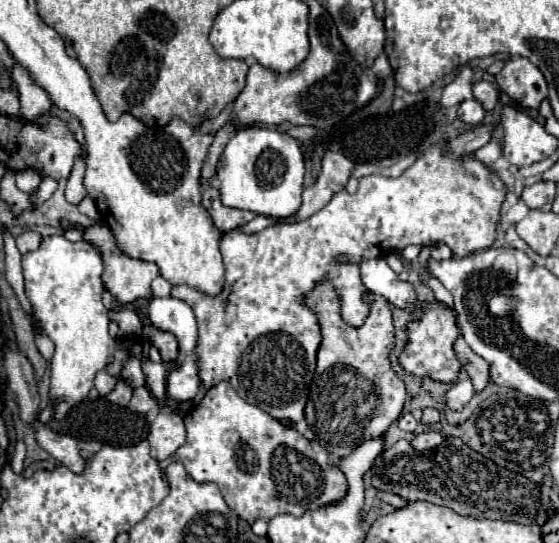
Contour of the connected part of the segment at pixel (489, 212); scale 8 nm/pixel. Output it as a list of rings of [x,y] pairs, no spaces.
[[[434,143],[422,149],[418,161],[400,177],[364,177],[360,179],[358,193],[350,195],[340,191],[332,201],[312,217],[300,223],[282,223],[266,227],[260,233],[246,235],[240,227],[226,231],[220,239],[220,251],[226,265],[226,285],[216,297],[208,297],[190,287],[174,287],[172,295],[188,303],[198,319],[198,369],[206,389],[228,381],[238,395],[272,415],[274,419],[300,421],[304,419],[304,407],[310,393],[310,381],[316,371],[316,351],[322,343],[322,331],[318,327],[316,313],[304,303],[306,295],[322,283],[326,277],[334,285],[340,297],[340,313],[344,323],[360,327],[368,317],[368,303],[364,297],[368,289],[360,279],[358,263],[362,259],[384,257],[390,251],[402,251],[406,245],[436,245],[446,243],[454,255],[464,257],[468,253],[488,249],[496,239],[496,225],[500,221],[500,205],[506,195],[504,183],[480,161],[466,157],[454,157],[442,153],[444,143]]]

